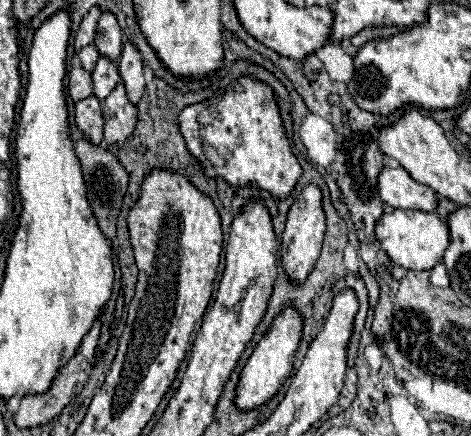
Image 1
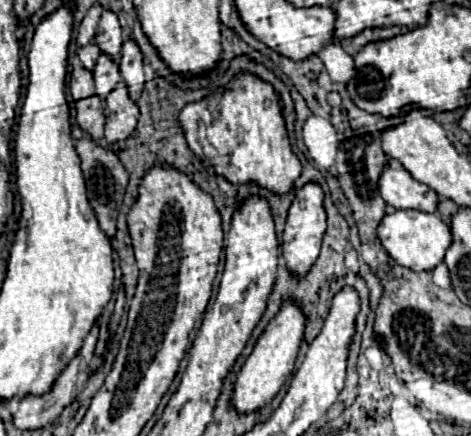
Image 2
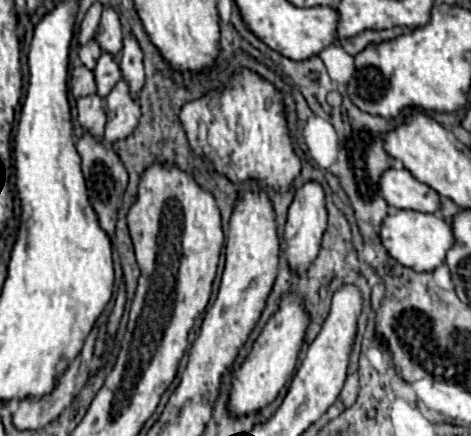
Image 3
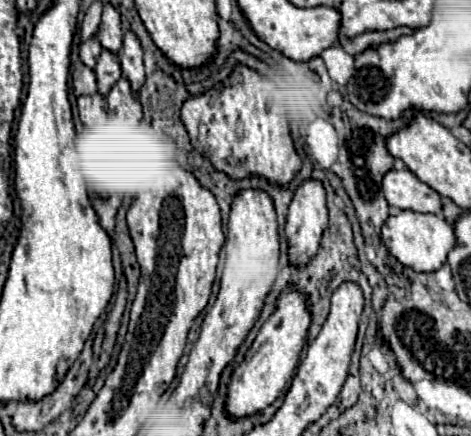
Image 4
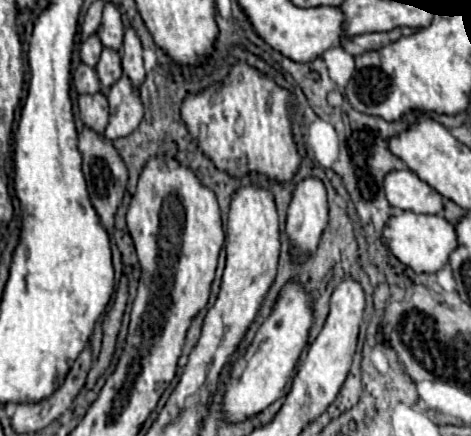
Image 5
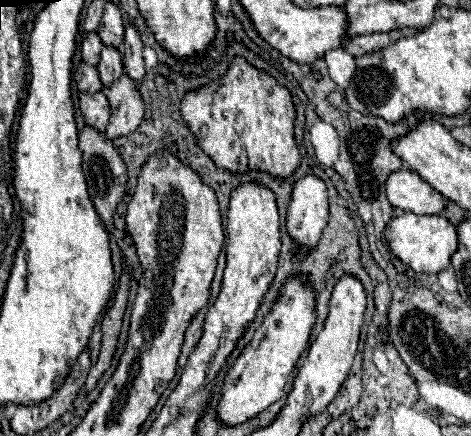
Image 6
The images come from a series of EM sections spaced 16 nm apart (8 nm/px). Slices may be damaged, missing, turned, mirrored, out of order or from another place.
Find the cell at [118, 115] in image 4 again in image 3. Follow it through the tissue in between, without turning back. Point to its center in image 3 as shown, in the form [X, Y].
[123, 114]

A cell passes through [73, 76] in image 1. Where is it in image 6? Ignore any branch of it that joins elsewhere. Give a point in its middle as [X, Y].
[88, 79]

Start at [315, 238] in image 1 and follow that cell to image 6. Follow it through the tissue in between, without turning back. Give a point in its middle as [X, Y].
[308, 208]

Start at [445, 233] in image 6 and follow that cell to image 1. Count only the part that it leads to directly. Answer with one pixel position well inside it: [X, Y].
[416, 239]

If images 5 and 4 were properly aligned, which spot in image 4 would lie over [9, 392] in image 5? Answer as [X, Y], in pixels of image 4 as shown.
[9, 392]

